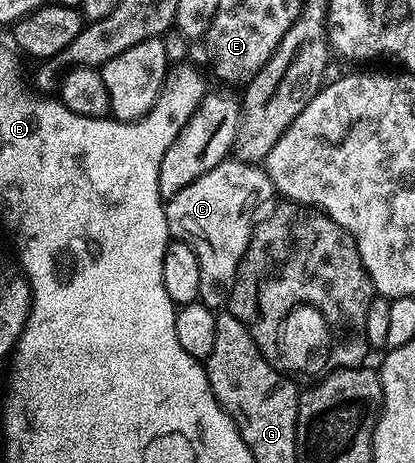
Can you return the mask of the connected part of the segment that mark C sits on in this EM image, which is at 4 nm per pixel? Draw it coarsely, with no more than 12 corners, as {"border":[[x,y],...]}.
{"border":[[225,159],[167,198],[198,255],[199,304],[220,311],[273,196],[267,168]]}

